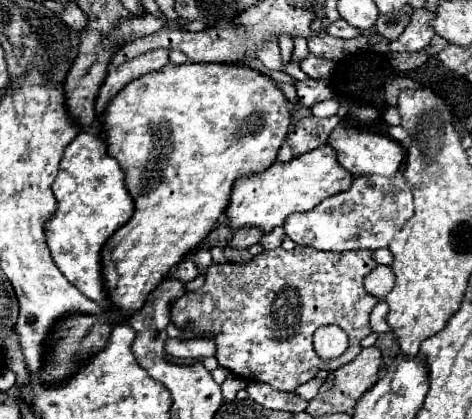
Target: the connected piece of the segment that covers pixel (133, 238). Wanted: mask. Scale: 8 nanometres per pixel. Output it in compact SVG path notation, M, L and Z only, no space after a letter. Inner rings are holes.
M168 63L160 71L142 75L128 83L112 103L108 103L108 109L102 115L108 153L120 163L126 175L126 185L136 201L130 221L108 239L102 251L106 289L110 293L110 303L120 311L120 315L110 319L70 315L64 319L60 339L56 339L56 355L52 355L54 365L48 375L68 375L68 371L72 371L72 363L76 363L80 355L92 355L92 351L100 351L100 347L104 347L104 339L108 339L110 331L108 323L120 321L122 315L136 313L136 309L144 305L148 293L168 275L172 265L184 259L188 251L196 249L206 239L226 209L234 183L240 177L260 173L274 163L282 141L288 137L290 121L290 103L276 81L246 63Z

